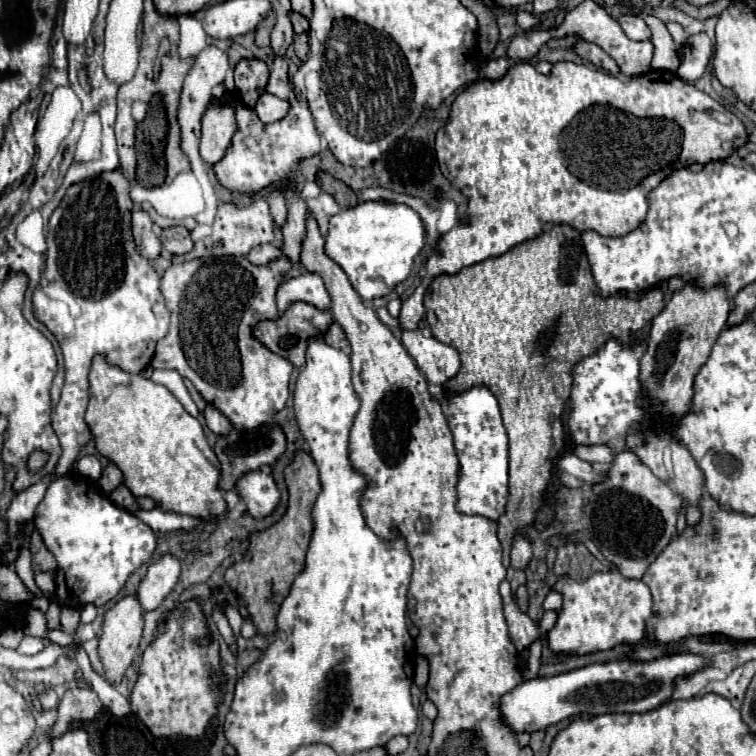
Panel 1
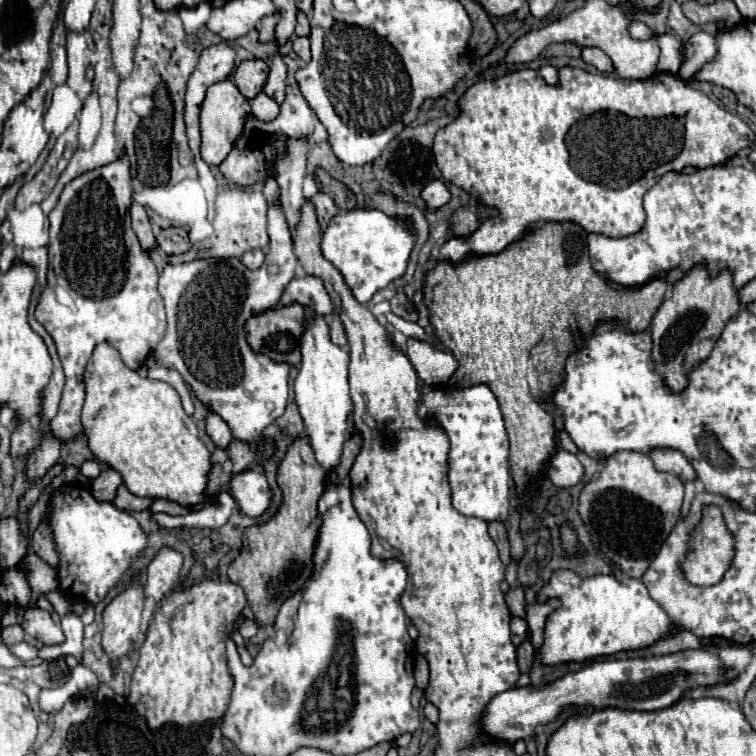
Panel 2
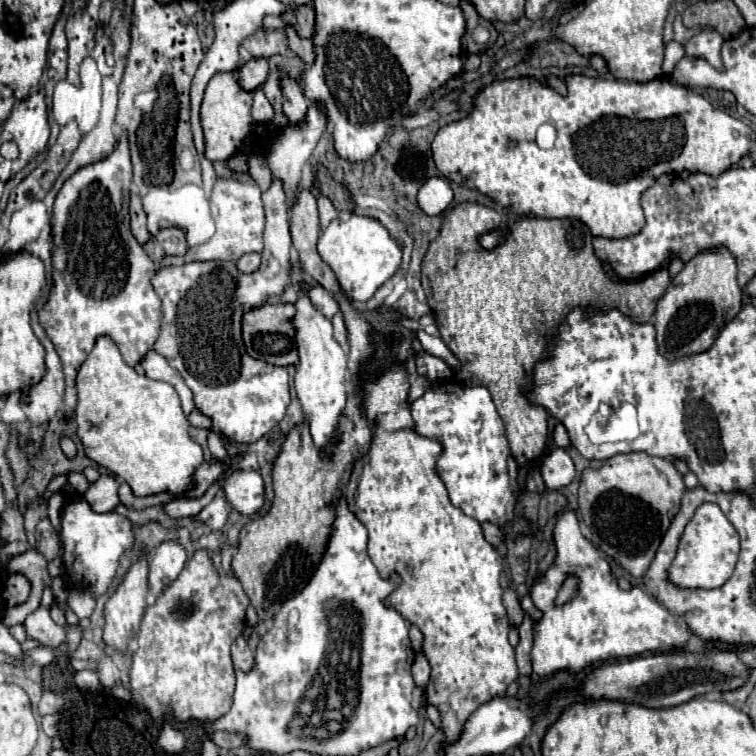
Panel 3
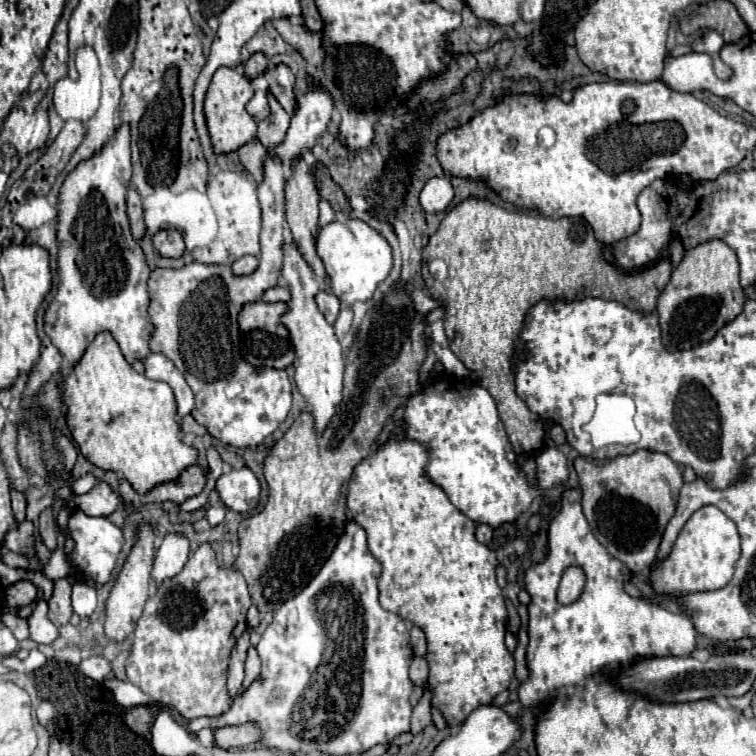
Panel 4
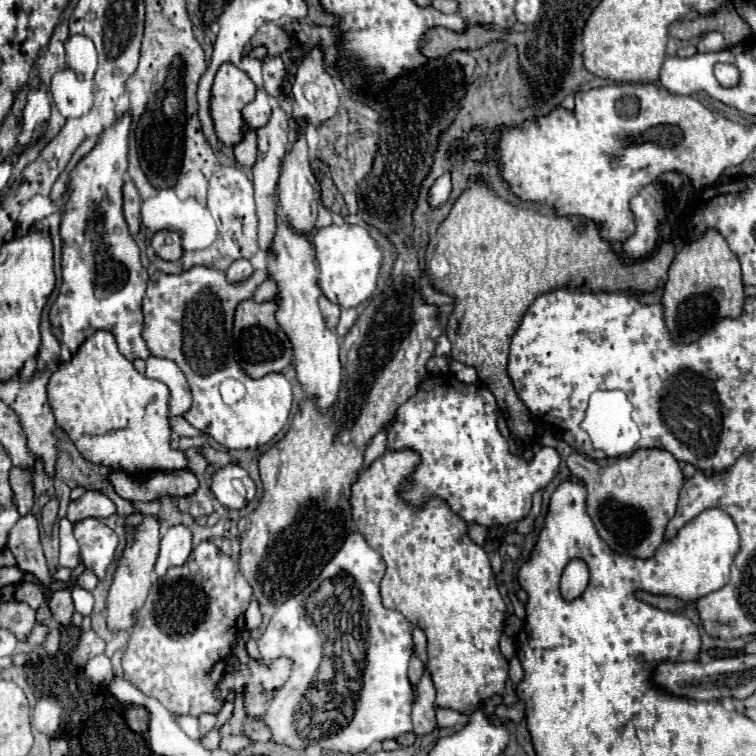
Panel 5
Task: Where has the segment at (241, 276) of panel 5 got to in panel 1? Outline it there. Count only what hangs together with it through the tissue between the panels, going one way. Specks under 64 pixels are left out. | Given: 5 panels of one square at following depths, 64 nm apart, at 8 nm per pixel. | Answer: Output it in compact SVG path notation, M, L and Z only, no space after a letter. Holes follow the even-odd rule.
M262 244L262 246L256 246L248 252L248 262L254 264L254 266L262 266L262 264L268 264L270 260L278 258L280 256L280 250L274 246L274 244Z

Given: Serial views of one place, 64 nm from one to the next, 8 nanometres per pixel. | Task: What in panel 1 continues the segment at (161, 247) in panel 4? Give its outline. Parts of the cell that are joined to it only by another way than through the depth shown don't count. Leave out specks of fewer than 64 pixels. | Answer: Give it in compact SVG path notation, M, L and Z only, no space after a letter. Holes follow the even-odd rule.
M184 226L162 230L160 242L170 254L186 254L186 252L192 250L192 244L194 244L190 240L190 232Z

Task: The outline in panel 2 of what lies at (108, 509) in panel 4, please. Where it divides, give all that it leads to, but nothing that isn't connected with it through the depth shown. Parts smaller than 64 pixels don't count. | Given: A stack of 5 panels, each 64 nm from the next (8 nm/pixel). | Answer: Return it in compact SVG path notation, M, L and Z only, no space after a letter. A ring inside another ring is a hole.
M108 470L102 472L96 480L92 480L92 496L98 502L114 502L116 498L116 490L122 484L122 478L116 470Z

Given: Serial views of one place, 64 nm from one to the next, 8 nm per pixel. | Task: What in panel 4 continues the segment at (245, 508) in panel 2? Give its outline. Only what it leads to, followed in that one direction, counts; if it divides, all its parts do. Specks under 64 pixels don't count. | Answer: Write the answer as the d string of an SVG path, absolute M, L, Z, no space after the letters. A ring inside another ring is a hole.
M248 468L230 470L216 480L216 492L220 502L236 512L248 512L256 508L260 496L260 484Z

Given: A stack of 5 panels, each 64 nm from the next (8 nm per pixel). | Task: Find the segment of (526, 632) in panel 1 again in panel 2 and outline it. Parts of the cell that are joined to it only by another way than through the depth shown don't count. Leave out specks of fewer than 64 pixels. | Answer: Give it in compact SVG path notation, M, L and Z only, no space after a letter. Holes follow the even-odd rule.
M512 618L510 620L510 638L512 638L514 646L518 646L524 640L526 630L528 630L528 622L524 618Z

